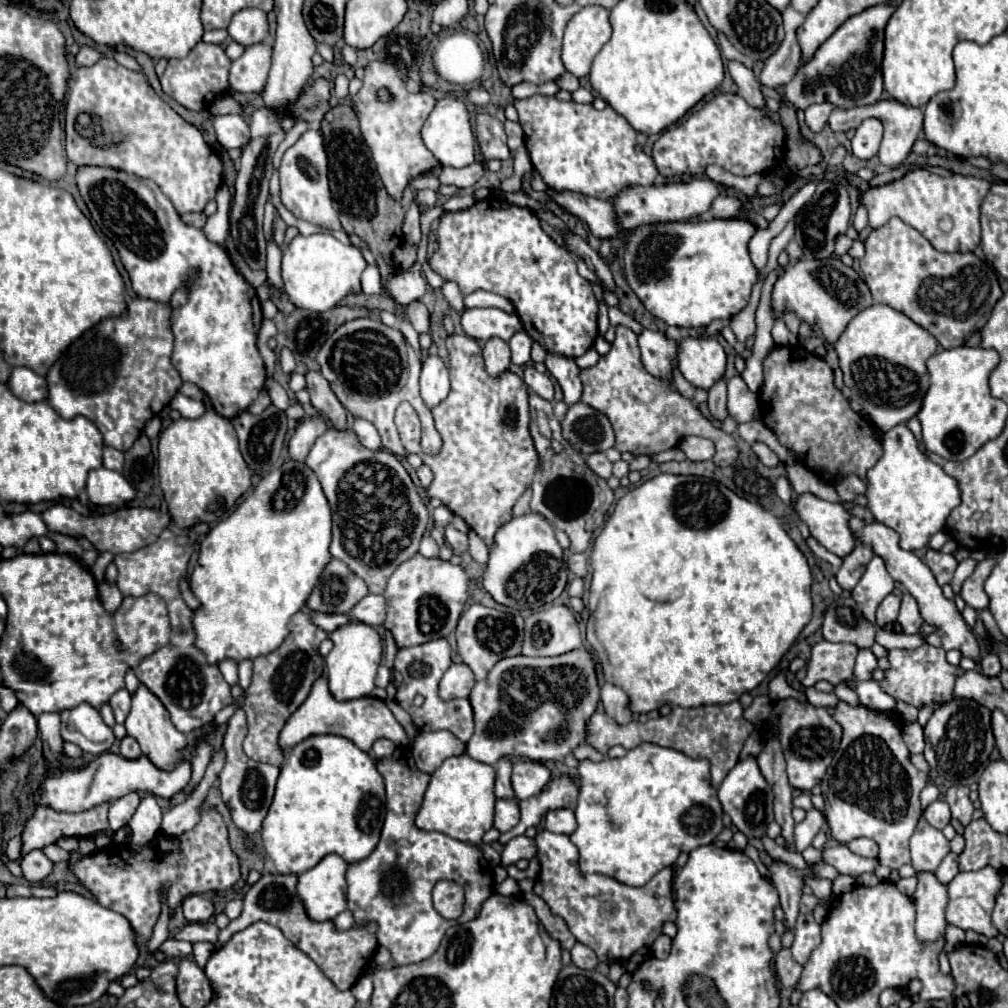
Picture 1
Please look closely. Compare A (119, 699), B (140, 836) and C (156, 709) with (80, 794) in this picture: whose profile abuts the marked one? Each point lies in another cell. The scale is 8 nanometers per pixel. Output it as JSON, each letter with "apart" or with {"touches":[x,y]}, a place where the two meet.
{"A":"apart","B":{"touches":[149,794]},"C":{"touches":[158,767]}}

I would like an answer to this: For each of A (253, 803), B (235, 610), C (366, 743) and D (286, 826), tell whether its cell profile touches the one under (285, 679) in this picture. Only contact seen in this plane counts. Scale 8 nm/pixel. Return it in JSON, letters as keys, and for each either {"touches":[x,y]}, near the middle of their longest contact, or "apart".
{"A":{"touches":[245,738]},"B":{"touches":[282,641]},"C":{"touches":[293,713]},"D":{"touches":[284,758]}}

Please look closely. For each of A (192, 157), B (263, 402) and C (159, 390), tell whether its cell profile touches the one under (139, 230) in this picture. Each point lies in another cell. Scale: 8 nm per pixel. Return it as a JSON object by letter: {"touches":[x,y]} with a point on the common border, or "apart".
{"A":{"touches":[138,176]},"B":{"touches":[255,399]},"C":{"touches":[173,348]}}

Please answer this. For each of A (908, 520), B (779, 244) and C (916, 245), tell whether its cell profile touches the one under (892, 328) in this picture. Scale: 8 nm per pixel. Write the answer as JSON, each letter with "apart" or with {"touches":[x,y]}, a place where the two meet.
{"A":{"touches":[893,427]},"B":"apart","C":{"touches":[911,319]}}

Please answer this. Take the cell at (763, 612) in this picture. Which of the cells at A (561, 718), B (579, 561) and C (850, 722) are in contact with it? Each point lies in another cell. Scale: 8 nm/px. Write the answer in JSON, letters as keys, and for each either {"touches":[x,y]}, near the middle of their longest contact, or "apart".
{"A":{"touches":[595,662]},"B":{"touches":[589,563]},"C":"apart"}

